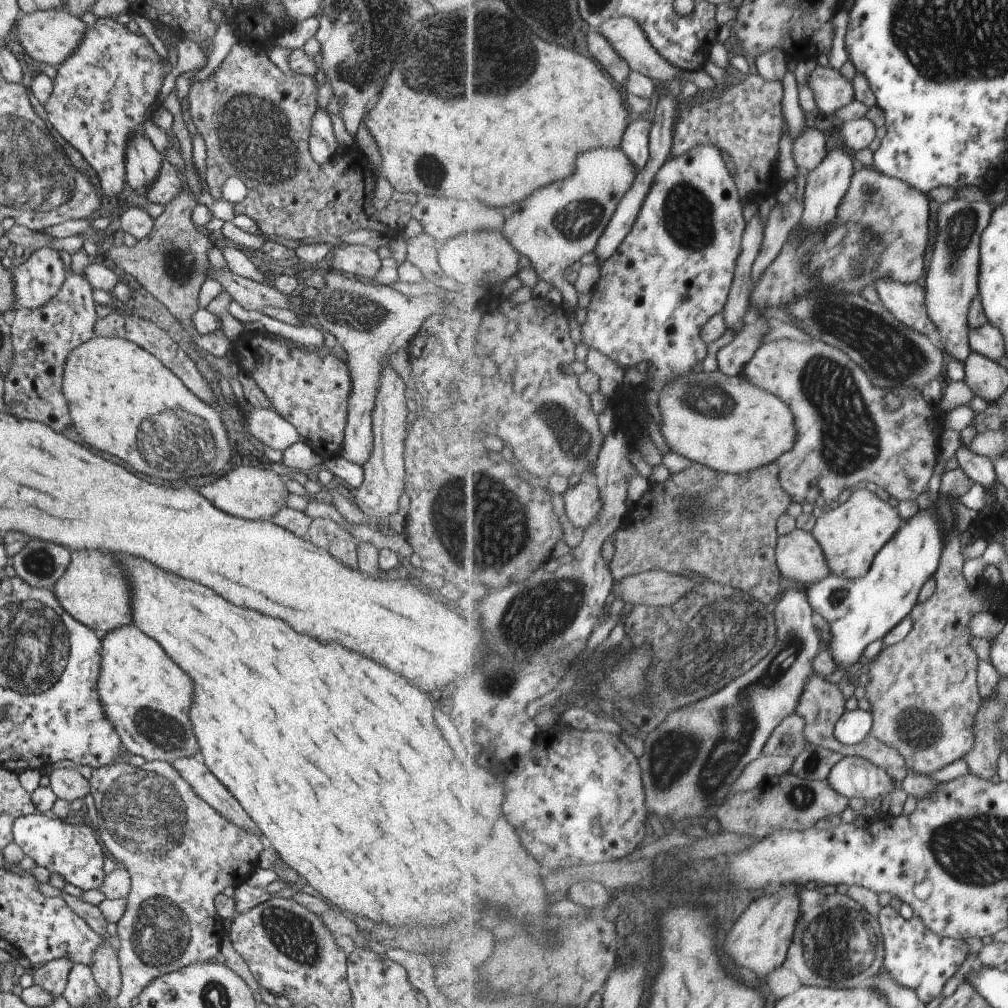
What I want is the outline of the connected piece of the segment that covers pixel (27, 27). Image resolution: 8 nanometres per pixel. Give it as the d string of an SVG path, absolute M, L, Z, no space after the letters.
M45 9L29 14L19 13L15 26L17 40L29 56L29 61L34 64L49 64L53 68L60 65L77 48L88 29L78 17L59 9Z

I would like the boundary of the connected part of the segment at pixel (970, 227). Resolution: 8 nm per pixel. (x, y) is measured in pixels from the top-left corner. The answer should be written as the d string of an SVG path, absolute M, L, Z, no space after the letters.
M955 198L940 206L935 246L923 284L929 314L939 329L936 341L951 358L964 363L973 351L970 347L968 312L972 300L980 294L980 242L994 209L995 206L985 199L969 202Z

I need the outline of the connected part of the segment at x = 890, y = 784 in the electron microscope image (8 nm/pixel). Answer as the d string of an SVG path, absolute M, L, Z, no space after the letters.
M857 755L843 757L833 767L828 781L843 796L865 800L883 799L899 785L885 770Z

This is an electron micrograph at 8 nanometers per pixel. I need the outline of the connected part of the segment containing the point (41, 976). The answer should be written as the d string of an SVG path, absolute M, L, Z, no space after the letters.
M55 959L35 969L31 974L31 981L34 985L49 993L52 998L62 994L66 985L66 978L71 966L67 959Z

